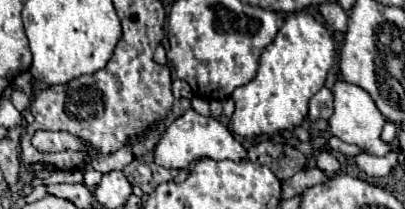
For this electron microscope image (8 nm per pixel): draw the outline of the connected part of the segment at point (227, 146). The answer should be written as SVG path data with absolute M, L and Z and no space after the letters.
M190 109L166 129L160 143L154 149L154 157L156 157L156 163L166 169L186 169L192 161L202 159L202 157L208 157L214 161L222 161L222 159L244 161L246 149L242 147L240 141L234 139L234 135L228 131L224 123L220 123L214 117L198 115L194 109Z

